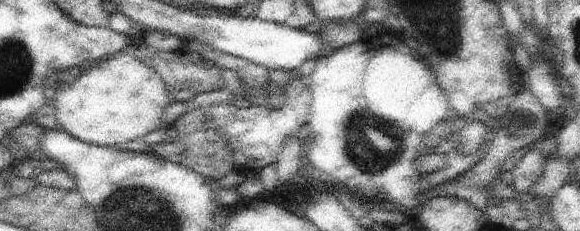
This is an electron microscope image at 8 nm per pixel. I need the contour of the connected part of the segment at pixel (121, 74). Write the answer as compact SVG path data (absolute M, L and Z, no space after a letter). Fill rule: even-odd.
M126 51L98 61L85 72L65 74L59 79L55 77L52 83L55 85L59 83L59 87L56 98L50 102L49 118L58 122L59 127L74 138L98 146L111 147L116 143L141 139L147 133L162 128L163 111L172 102L167 86L159 73L137 59L137 55L131 55Z

